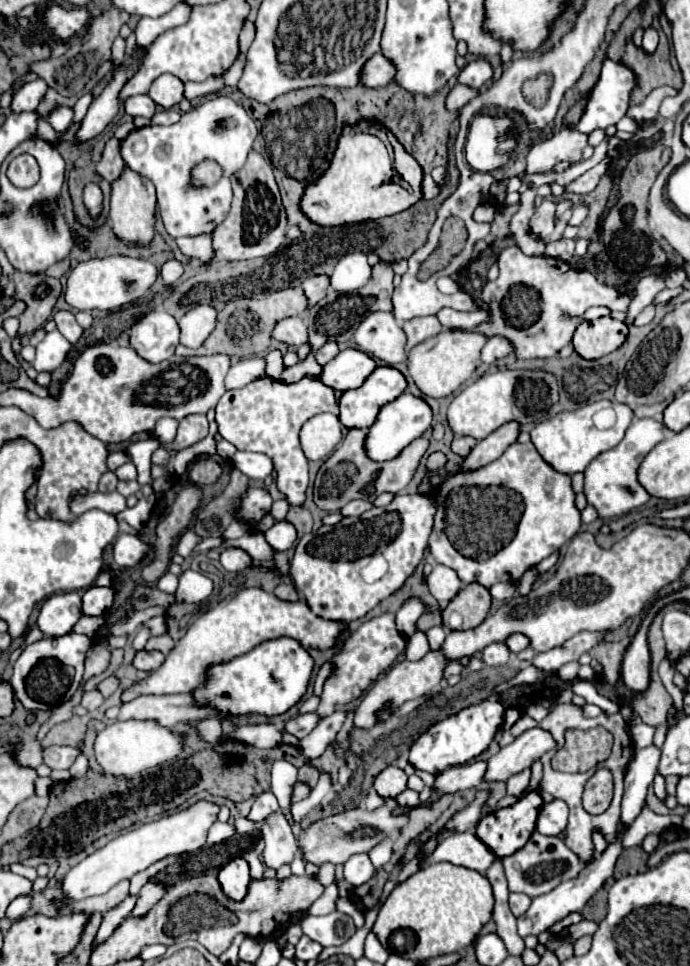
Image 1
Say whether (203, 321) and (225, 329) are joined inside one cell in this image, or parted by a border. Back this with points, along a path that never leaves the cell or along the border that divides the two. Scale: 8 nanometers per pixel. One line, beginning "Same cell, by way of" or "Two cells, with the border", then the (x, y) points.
Two cells, with the border (179, 345), (191, 349), (202, 346), (216, 327), (218, 310)

